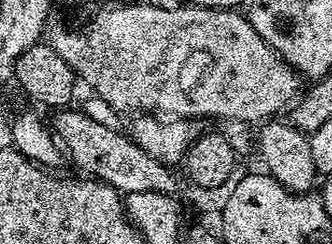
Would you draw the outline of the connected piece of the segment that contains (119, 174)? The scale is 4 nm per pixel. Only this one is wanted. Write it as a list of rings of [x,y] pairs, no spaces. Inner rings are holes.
[[[60,109],[55,112],[56,115],[50,127],[54,132],[60,147],[66,152],[67,158],[72,158],[72,163],[77,167],[77,172],[85,176],[98,179],[101,183],[108,183],[116,191],[125,196],[130,193],[166,193],[167,195],[176,195],[176,179],[171,175],[169,164],[160,163],[148,153],[127,134],[116,131],[115,126],[107,127],[100,121],[94,121],[82,109]]]

